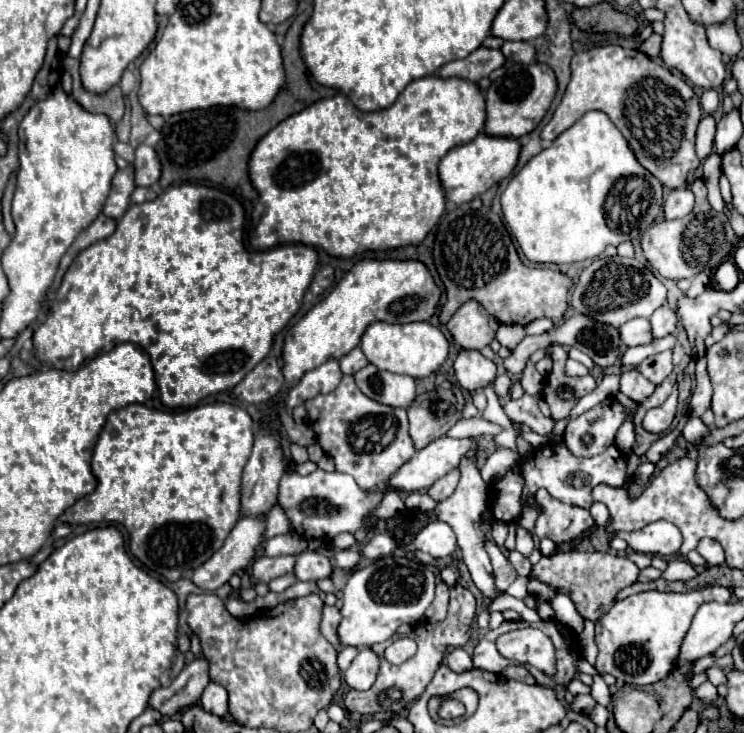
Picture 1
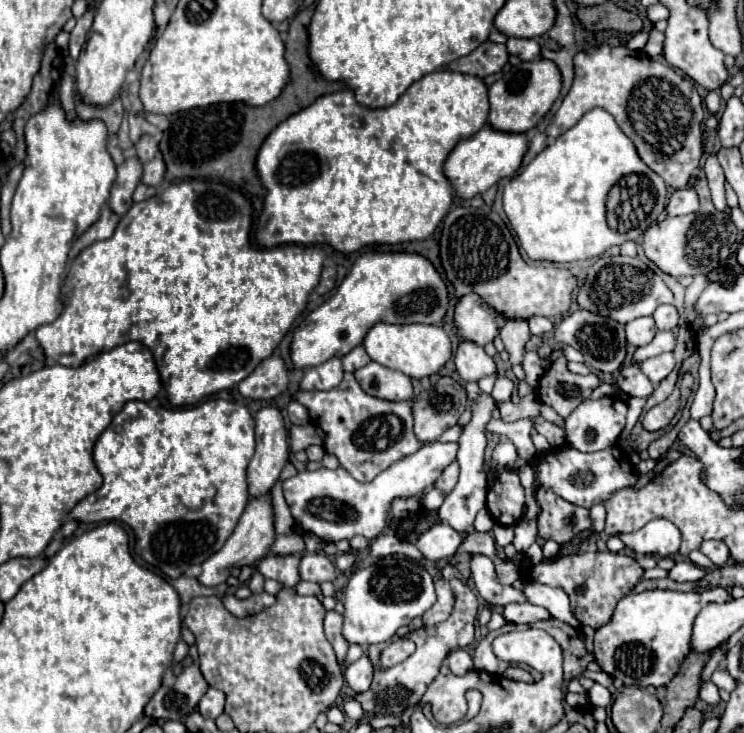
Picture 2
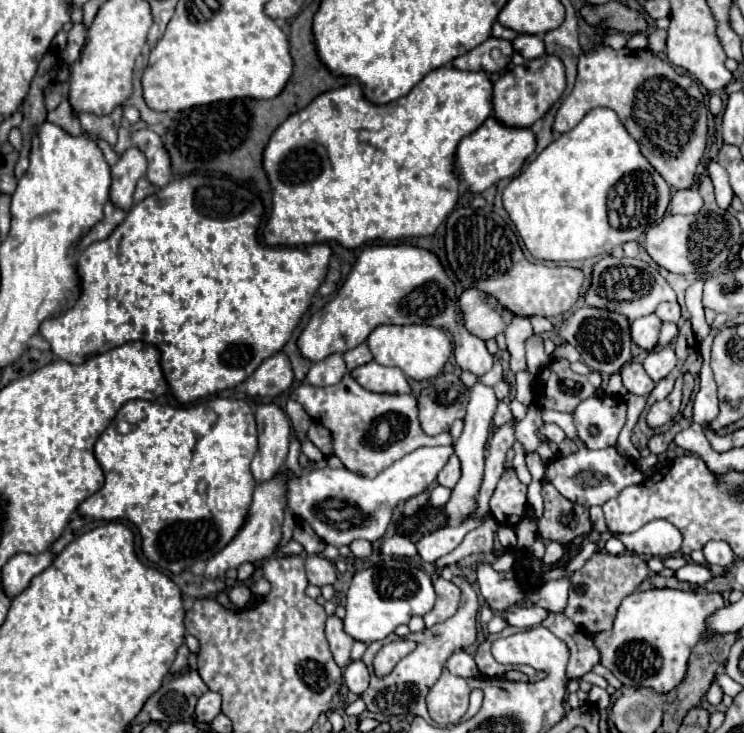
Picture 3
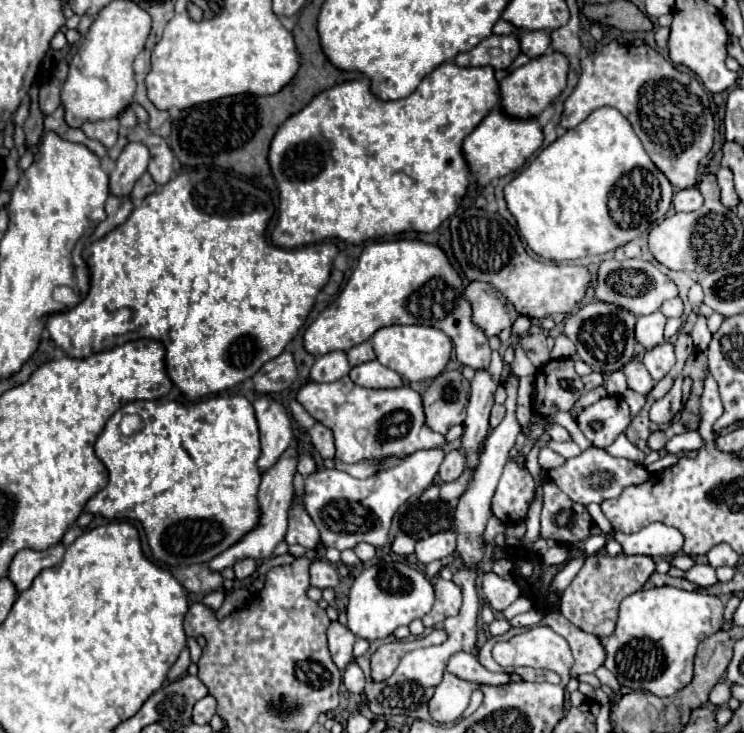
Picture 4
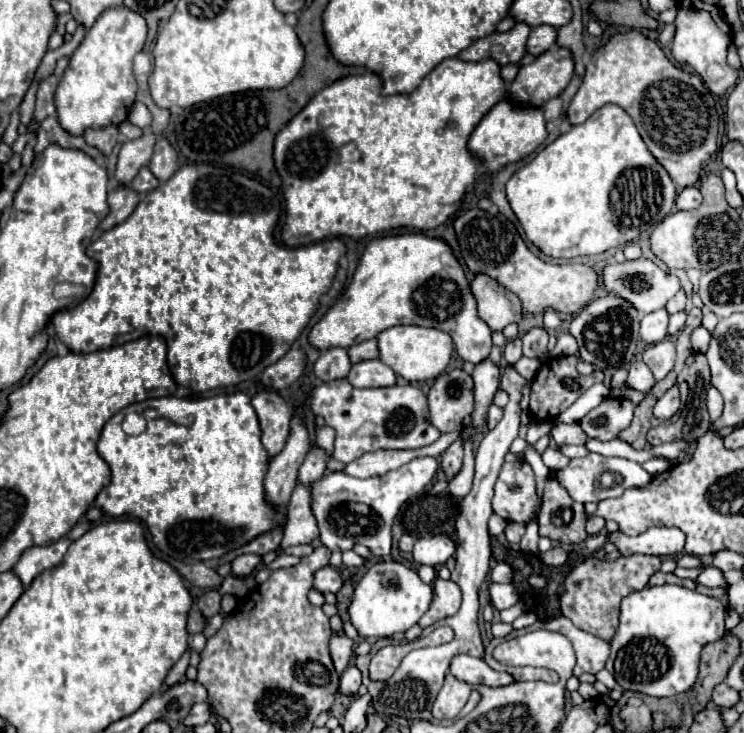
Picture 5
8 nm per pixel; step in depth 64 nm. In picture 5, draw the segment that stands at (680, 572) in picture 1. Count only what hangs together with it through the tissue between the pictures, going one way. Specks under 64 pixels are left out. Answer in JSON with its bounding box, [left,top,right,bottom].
[696,566,726,588]

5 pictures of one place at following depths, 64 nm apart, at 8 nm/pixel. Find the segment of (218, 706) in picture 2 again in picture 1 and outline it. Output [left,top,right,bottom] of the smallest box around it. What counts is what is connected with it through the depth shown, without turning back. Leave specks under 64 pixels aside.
[200,682,228,716]

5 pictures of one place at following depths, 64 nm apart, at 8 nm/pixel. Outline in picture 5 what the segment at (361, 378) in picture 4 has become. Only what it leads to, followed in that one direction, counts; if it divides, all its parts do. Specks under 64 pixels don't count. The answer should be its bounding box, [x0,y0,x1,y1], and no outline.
[348,358,396,388]

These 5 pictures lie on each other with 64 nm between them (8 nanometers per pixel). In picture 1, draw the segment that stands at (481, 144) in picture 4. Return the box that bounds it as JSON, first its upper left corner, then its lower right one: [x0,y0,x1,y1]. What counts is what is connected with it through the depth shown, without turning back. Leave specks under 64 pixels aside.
[438,134,520,206]

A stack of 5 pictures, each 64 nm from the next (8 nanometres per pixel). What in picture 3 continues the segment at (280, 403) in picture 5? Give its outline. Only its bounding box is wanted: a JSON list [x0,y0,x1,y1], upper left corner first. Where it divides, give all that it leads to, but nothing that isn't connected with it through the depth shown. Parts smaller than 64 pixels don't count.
[250,404,292,484]

